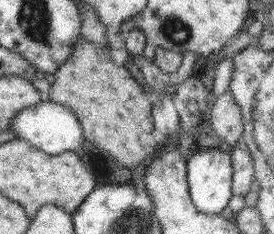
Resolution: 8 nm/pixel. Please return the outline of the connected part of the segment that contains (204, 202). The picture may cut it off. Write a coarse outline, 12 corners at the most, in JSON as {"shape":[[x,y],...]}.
{"shape":[[230,153],[186,161],[191,201],[218,215],[233,197]]}

